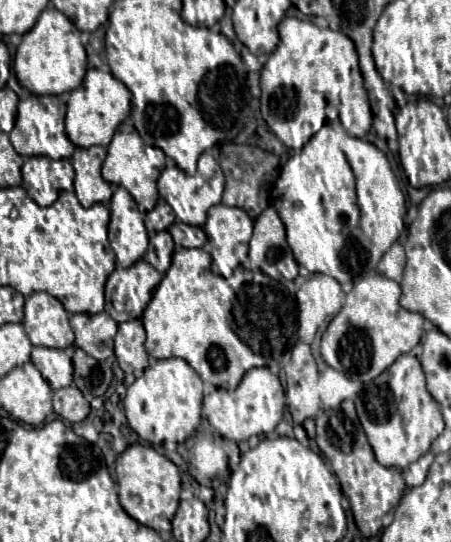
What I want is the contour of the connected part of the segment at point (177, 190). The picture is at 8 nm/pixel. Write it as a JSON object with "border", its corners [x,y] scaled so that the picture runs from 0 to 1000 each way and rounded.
{"border":[[[448,282],[439,293],[439,315],[430,323],[408,319],[395,308],[368,308],[350,330],[350,356],[364,363],[377,382],[386,386],[390,400],[417,415],[448,419],[457,408],[457,389],[470,378],[483,378],[497,352],[497,319],[483,304],[483,297],[466,282]]]}

